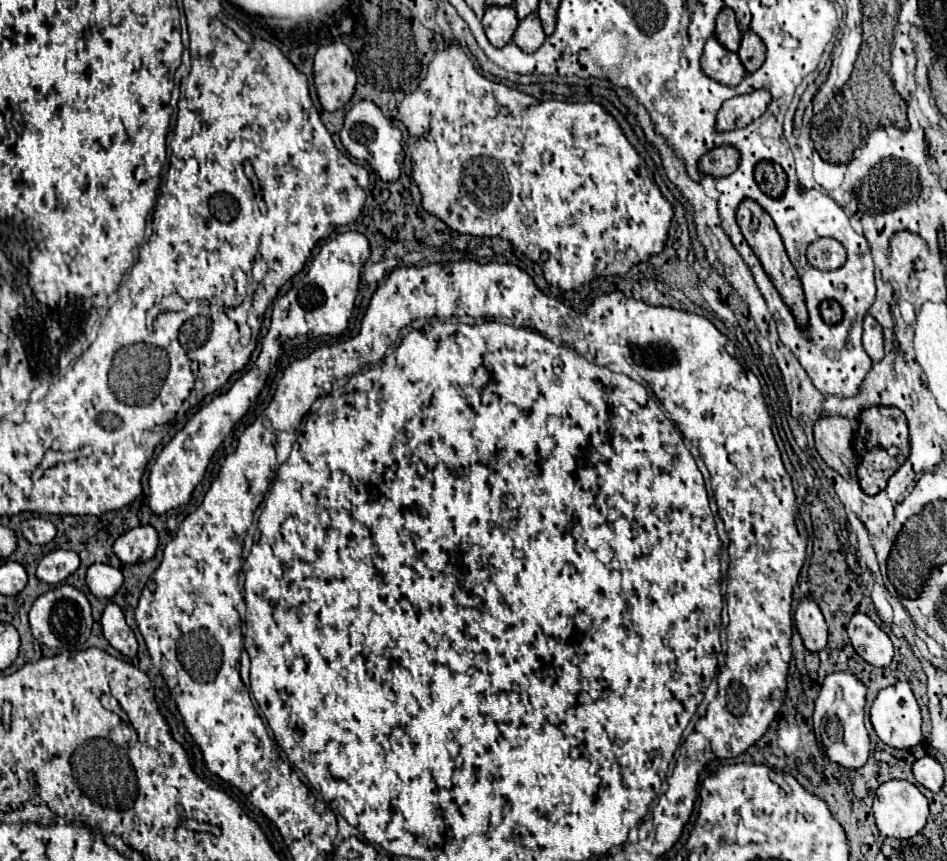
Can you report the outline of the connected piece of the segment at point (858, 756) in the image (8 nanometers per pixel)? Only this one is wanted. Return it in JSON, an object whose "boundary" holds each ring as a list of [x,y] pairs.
{"boundary":[[[848,671],[830,673],[820,689],[814,709],[814,733],[824,745],[826,755],[846,769],[858,769],[866,763],[870,755],[868,731],[864,727],[864,705],[866,705],[866,685]]]}

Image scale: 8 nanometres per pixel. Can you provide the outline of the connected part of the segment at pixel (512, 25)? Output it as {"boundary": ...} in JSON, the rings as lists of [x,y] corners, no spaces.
{"boundary":[[[488,5],[486,13],[482,17],[482,25],[484,25],[488,41],[494,47],[504,47],[512,39],[514,31],[518,27],[518,17],[516,17],[514,7],[492,7],[492,5]]]}

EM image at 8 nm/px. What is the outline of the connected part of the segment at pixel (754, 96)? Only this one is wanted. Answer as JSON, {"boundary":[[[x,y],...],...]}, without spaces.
{"boundary":[[[756,89],[748,95],[732,97],[722,103],[722,107],[718,111],[716,129],[730,131],[730,129],[746,127],[748,123],[758,119],[768,109],[770,103],[772,103],[772,95],[770,95],[770,91],[764,91],[764,89]]]}

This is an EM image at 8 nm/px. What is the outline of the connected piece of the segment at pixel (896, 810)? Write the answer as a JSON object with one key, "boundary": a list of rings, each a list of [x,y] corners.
{"boundary":[[[888,781],[882,783],[874,795],[872,805],[876,825],[884,837],[896,837],[896,839],[910,839],[916,833],[920,833],[928,821],[928,799],[918,791],[918,787],[910,781]]]}

